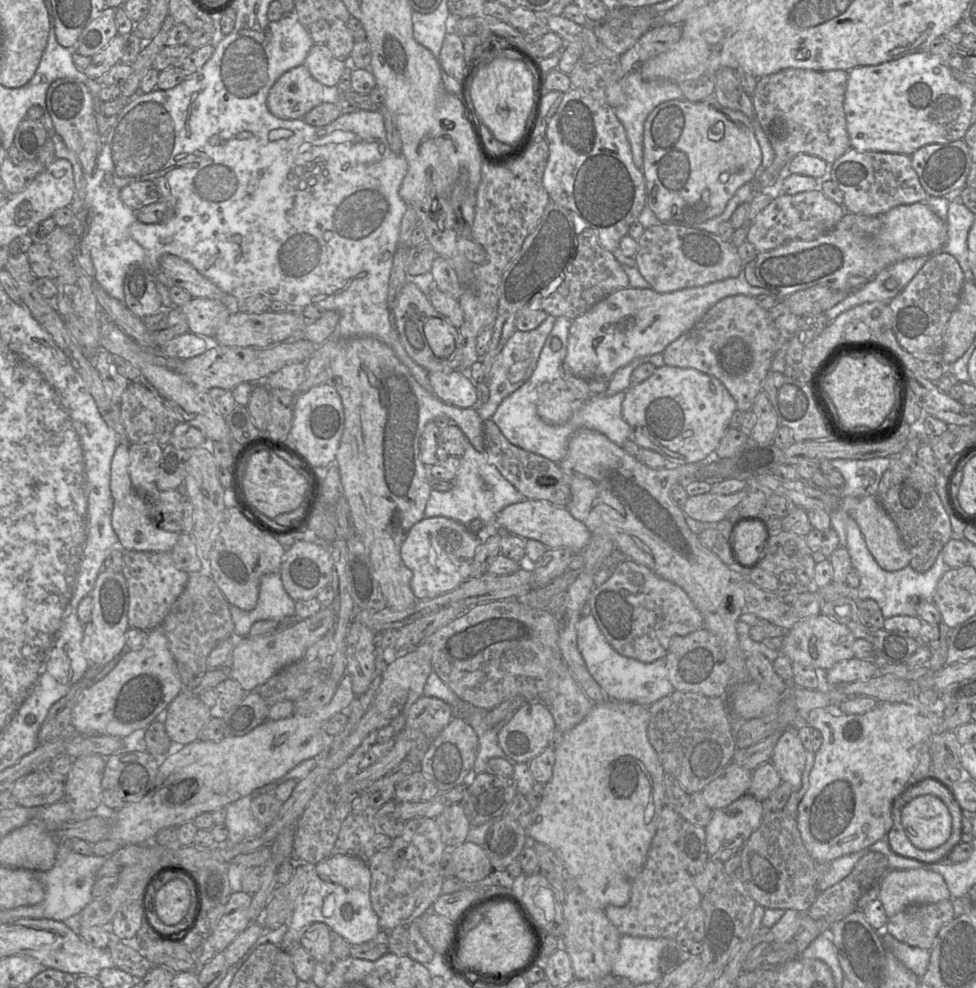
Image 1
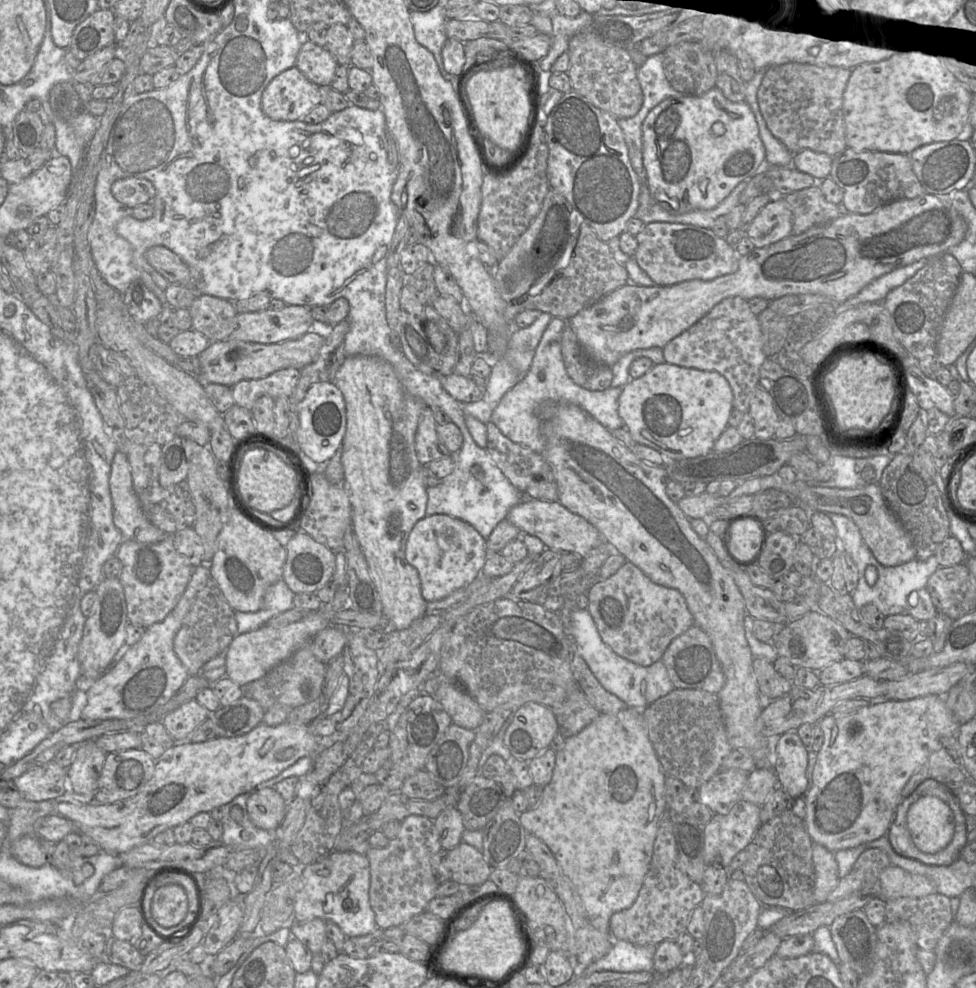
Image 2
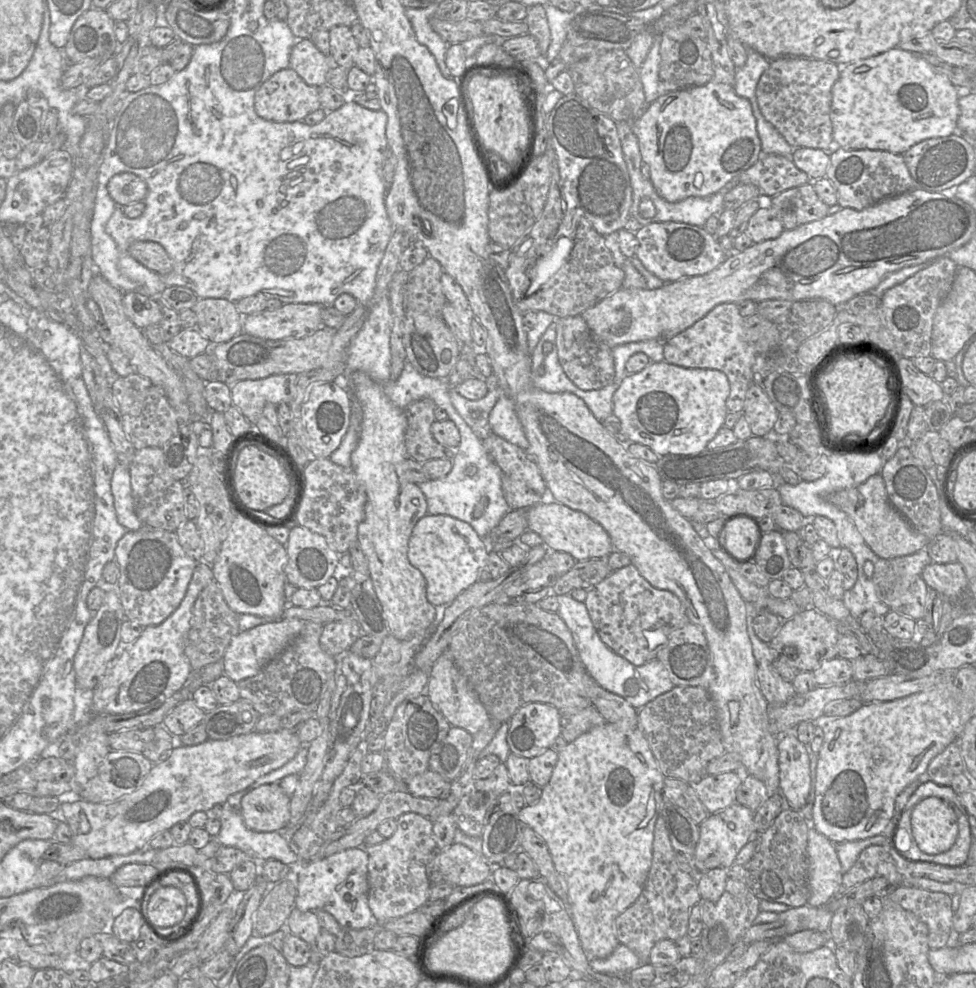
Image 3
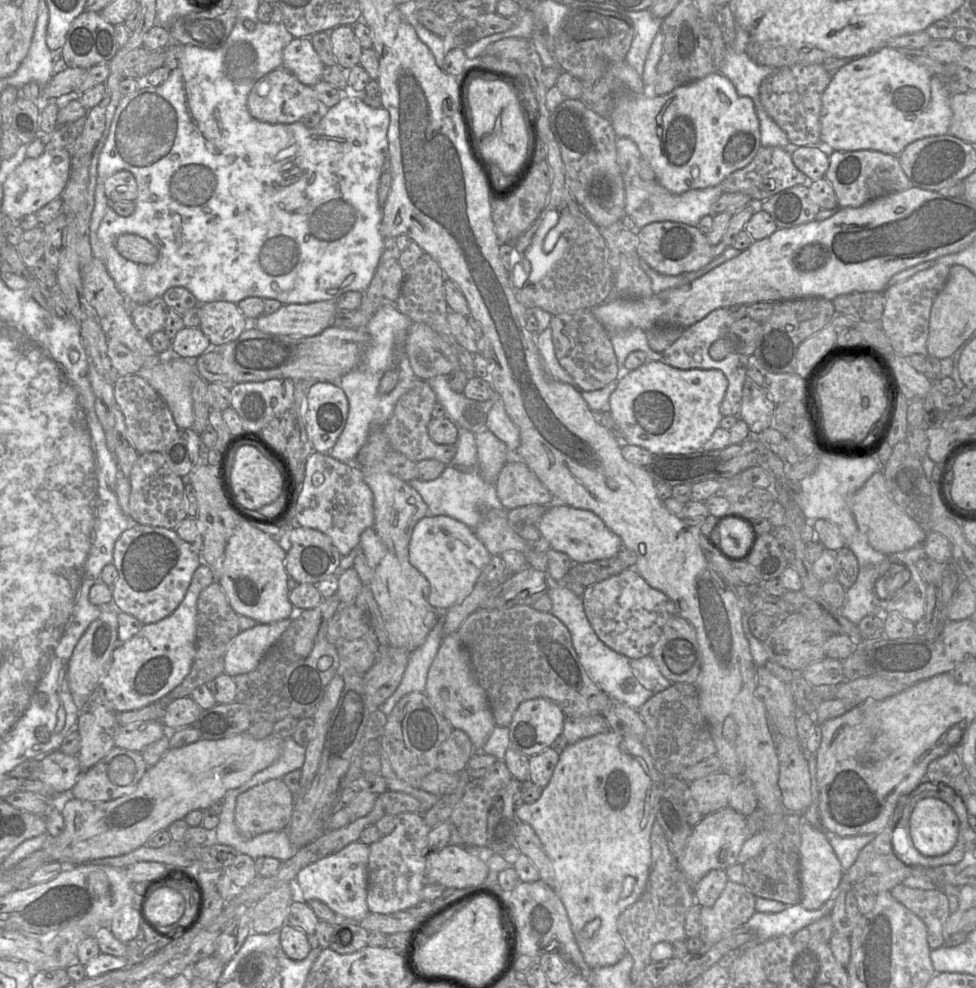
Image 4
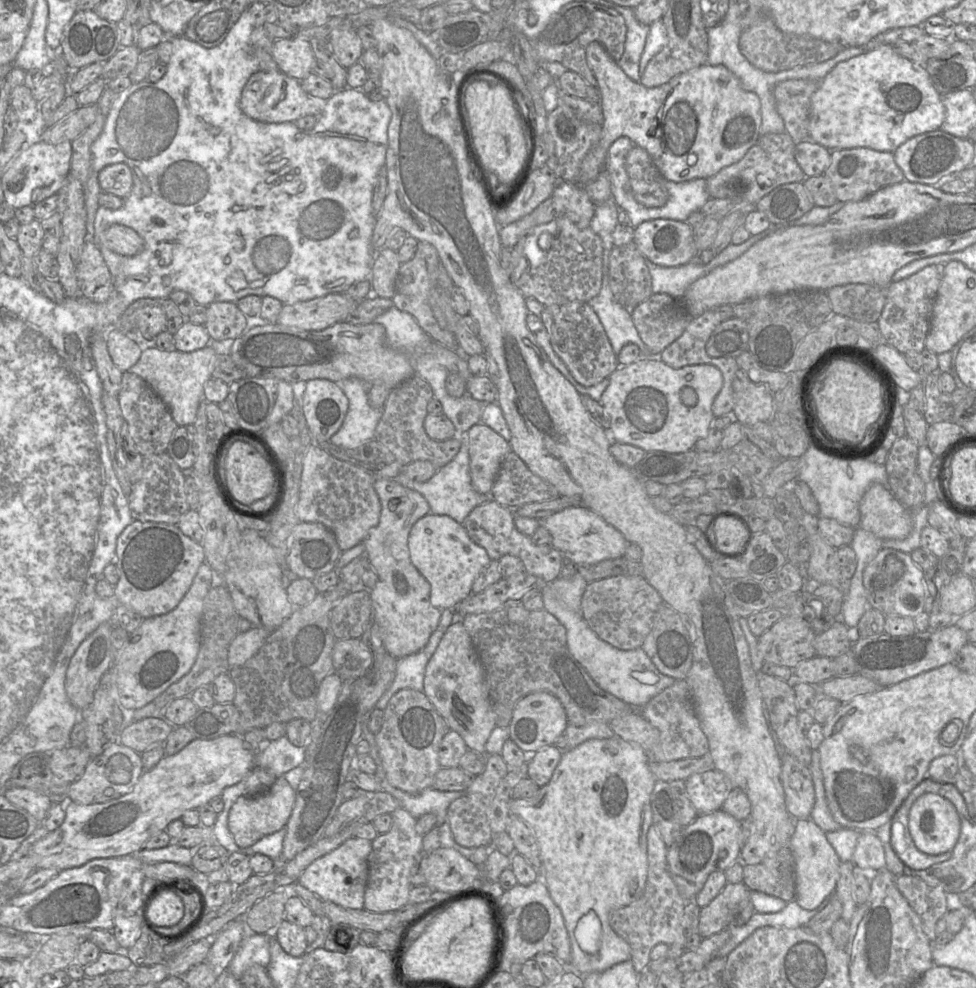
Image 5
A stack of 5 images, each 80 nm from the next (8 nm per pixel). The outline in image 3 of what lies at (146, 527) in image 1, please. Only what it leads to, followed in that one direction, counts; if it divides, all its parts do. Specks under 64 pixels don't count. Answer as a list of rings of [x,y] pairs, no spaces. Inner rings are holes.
[[[118,463],[111,480],[111,491],[119,523],[127,531],[139,531],[144,524],[135,512],[129,466]]]

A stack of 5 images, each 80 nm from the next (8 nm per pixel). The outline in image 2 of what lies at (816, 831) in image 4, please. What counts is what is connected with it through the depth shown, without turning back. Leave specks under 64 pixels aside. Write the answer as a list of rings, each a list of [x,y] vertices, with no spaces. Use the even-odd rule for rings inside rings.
[[[814,842],[812,859],[815,872],[814,900],[815,904],[820,904],[827,901],[829,893],[839,882],[838,864],[834,852]]]

